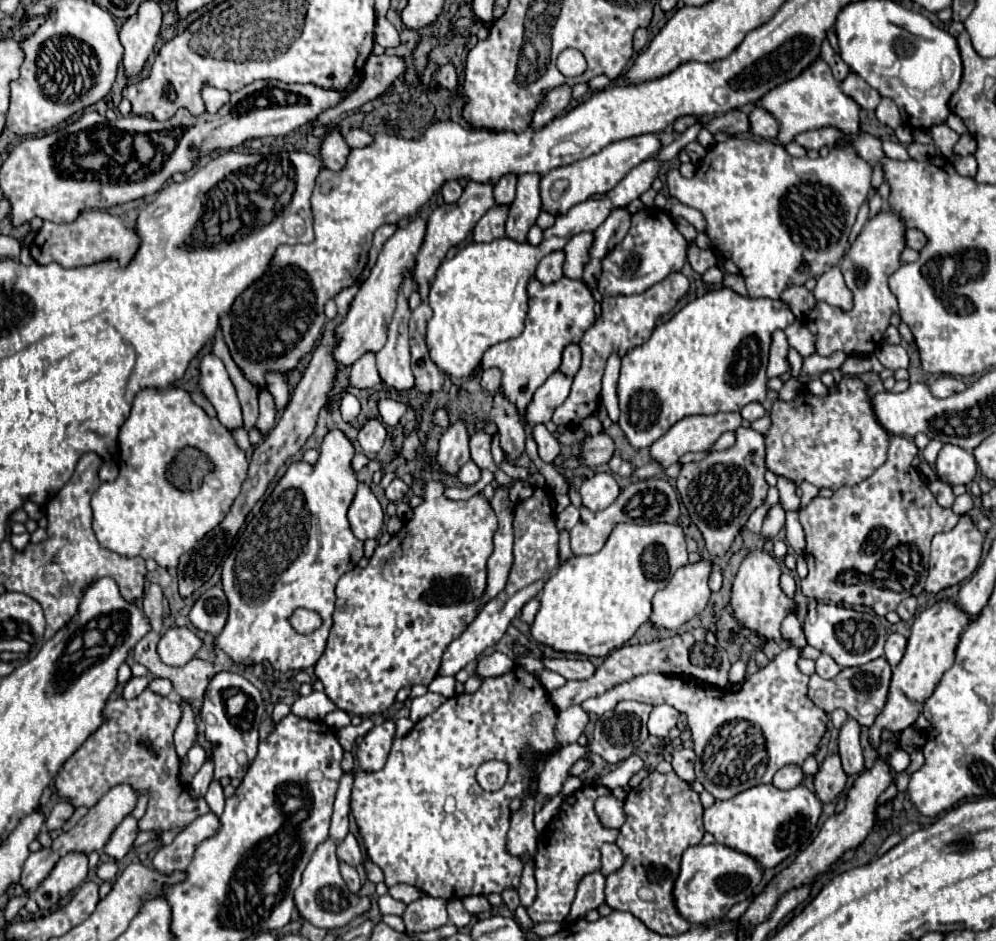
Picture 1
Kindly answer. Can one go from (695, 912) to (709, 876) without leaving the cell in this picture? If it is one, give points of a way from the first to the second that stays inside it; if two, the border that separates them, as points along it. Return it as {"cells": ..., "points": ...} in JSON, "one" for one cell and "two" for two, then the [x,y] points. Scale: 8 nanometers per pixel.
{"cells":"one","points":[[699,894]]}

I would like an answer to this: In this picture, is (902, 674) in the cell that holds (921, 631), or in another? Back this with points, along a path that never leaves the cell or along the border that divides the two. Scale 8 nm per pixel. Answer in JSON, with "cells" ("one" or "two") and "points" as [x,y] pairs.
{"cells":"one","points":[[921,651]]}

